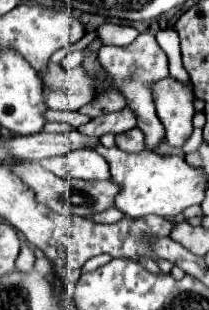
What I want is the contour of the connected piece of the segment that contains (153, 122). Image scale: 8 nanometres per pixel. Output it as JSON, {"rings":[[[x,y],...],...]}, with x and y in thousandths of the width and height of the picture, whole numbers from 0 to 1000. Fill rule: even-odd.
{"rings":[[[675,106],[627,145],[598,152],[541,152],[541,145],[493,145],[474,177],[464,177],[474,210],[493,216],[483,229],[512,235],[531,281],[550,281],[608,326],[608,345],[646,365],[656,410],[694,429],[703,481],[742,481],[761,455],[780,448],[780,403],[742,365],[742,326],[732,326],[732,274],[799,255],[799,177],[742,132],[742,113],[722,106]]]}

